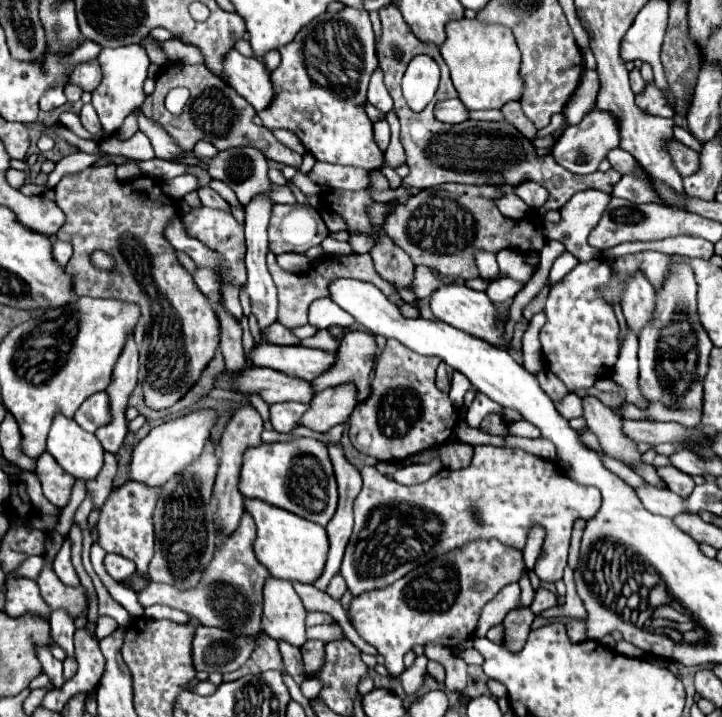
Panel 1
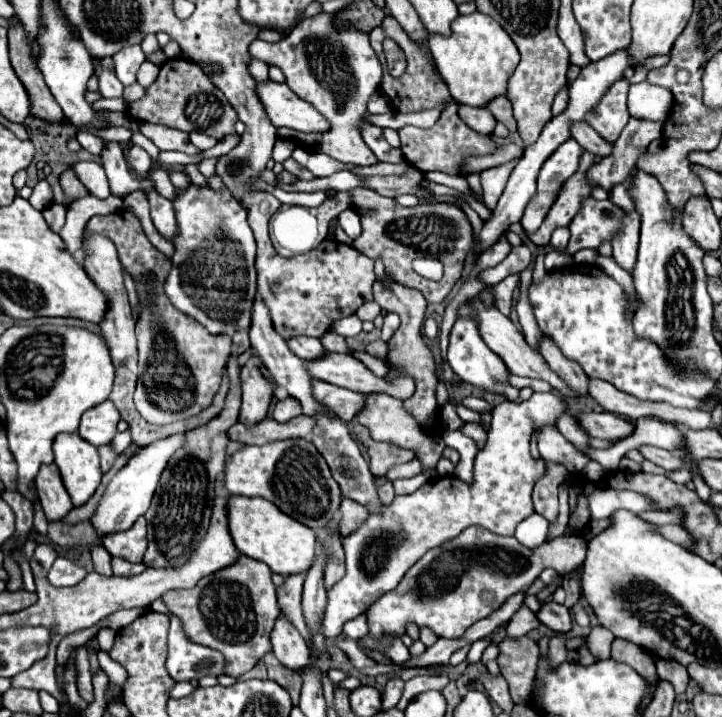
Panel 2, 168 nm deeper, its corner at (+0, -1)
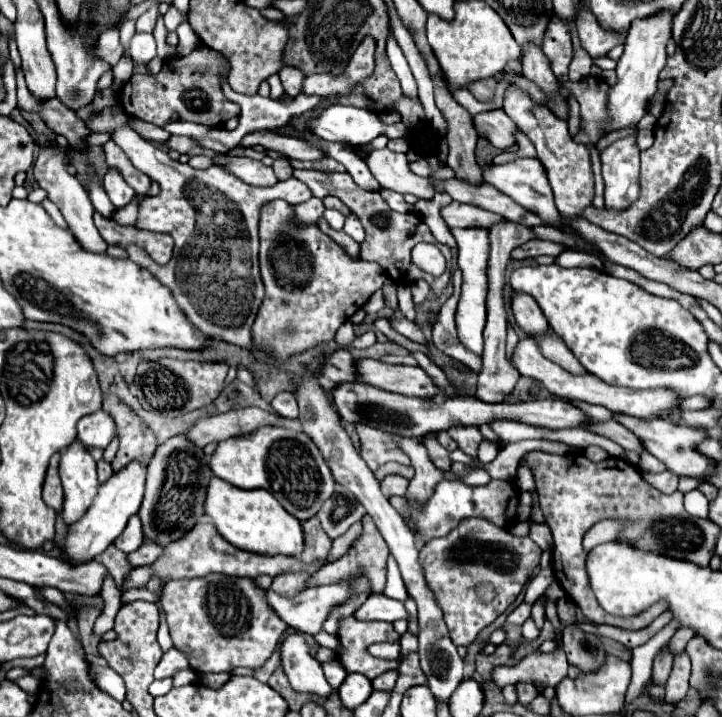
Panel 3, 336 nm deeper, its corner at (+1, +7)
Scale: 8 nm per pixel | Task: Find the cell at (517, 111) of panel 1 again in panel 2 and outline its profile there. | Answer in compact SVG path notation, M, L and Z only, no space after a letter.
M496 97L496 99L492 99L492 101L488 103L488 109L490 109L490 113L496 117L496 121L504 123L504 125L510 129L510 133L516 133L516 119L514 119L514 115L512 115L512 105L510 105L510 101L508 101L506 97Z

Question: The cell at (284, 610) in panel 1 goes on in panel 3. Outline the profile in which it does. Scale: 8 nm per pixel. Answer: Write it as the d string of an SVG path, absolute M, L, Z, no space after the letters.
M291 633L279 643L281 665L295 691L327 697L331 685L327 683L321 663L309 653L309 645L301 633Z

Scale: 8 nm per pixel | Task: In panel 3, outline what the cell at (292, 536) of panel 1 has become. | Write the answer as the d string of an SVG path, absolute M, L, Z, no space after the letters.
M213 477L207 487L205 513L211 517L213 525L231 545L253 551L259 555L289 555L299 557L305 547L303 525L291 513L287 513L281 503L265 489L239 489Z

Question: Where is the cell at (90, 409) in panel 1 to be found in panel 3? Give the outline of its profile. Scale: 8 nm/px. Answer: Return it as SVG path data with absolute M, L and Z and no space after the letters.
M99 409L91 415L85 415L79 425L77 425L77 439L87 445L87 447L101 447L105 449L109 445L109 441L115 435L115 421L113 417Z

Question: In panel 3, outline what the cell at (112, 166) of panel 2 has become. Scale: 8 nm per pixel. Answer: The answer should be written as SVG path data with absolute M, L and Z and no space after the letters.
M115 167L107 169L107 173L103 177L103 185L105 185L105 191L107 191L109 199L113 201L113 205L117 209L123 207L123 205L127 205L127 201L131 201L131 197L135 195L135 191L127 185L127 181L123 179L123 175Z

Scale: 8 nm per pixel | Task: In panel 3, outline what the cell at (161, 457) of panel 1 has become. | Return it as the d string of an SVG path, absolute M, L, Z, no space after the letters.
M131 461L121 471L113 473L113 477L109 477L109 481L105 481L99 487L99 493L93 499L87 513L69 527L69 535L63 545L67 561L71 563L91 561L95 555L103 553L103 549L107 549L107 545L111 545L115 537L119 537L119 533L123 533L129 517L139 511L145 493L145 479L147 479L147 465L143 465L141 461Z

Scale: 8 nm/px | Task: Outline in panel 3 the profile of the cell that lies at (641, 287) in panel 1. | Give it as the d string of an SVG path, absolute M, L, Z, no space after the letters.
M635 135L615 141L601 153L603 181L605 181L605 207L613 211L623 211L639 199L639 147L635 145Z

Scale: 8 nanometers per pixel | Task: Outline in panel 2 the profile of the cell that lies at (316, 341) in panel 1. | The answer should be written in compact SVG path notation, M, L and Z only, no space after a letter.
M351 351L351 355L360 360L370 371L379 377L384 377L388 372L388 362L386 359L378 359L366 352Z

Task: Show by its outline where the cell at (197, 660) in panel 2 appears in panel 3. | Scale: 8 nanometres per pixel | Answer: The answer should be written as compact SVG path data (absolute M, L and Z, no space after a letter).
M171 647L159 661L157 669L155 669L155 679L163 679L163 677L173 677L177 671L187 669L189 667L189 659L183 651L179 651L177 647Z

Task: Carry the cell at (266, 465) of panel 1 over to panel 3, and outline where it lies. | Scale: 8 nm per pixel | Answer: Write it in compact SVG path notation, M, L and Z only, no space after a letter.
M263 427L255 433L221 441L211 455L209 467L219 479L235 487L271 491L271 495L301 521L315 517L335 489L335 479L311 437L285 427Z

